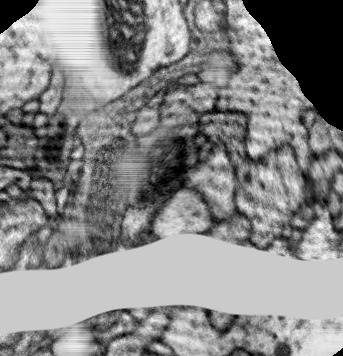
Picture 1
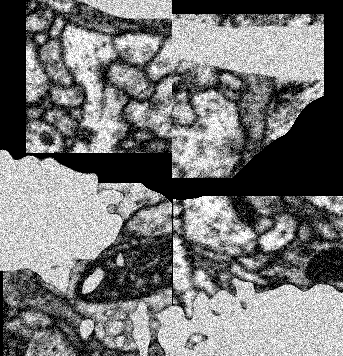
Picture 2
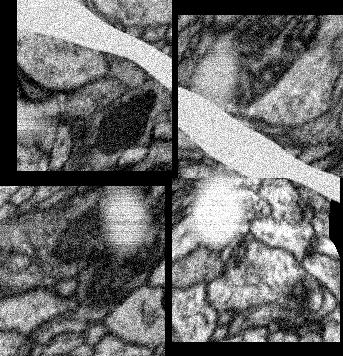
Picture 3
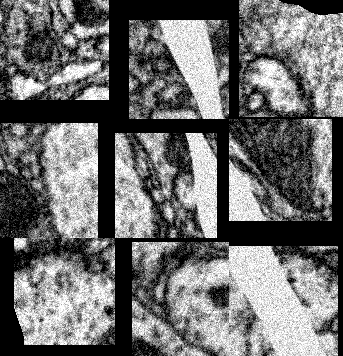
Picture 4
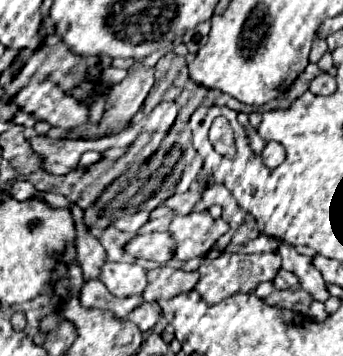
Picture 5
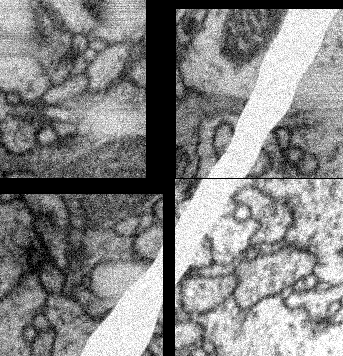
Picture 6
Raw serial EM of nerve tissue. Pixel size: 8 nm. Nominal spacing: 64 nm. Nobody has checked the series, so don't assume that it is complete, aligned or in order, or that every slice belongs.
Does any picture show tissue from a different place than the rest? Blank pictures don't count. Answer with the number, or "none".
4

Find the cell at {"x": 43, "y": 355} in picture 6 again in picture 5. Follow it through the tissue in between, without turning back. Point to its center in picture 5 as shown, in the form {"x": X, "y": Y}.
{"x": 59, "y": 340}

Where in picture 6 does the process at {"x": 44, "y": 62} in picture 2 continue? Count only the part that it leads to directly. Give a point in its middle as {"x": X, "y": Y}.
{"x": 97, "y": 307}

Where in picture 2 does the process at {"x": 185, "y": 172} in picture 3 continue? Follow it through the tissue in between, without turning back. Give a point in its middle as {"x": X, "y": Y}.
{"x": 35, "y": 319}

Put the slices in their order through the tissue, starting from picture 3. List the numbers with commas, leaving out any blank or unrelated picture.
3, 2, 1, 6, 5

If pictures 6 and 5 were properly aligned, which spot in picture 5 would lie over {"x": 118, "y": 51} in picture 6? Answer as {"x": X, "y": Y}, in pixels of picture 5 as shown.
{"x": 149, "y": 64}

